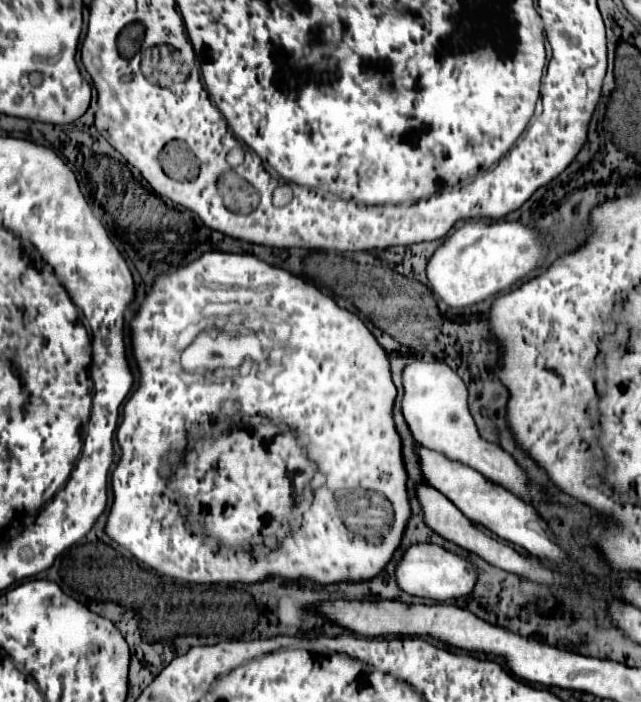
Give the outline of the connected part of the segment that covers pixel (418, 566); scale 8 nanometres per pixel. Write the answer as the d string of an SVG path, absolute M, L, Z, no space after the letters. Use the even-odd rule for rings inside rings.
M419 542L405 548L403 556L397 562L395 578L403 592L411 596L421 596L421 598L443 602L443 600L451 600L459 596L469 596L479 580L479 572L467 558L459 556L457 552L451 552L439 544Z

